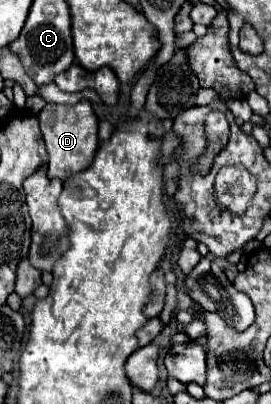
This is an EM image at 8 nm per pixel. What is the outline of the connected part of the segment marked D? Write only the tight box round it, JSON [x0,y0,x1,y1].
[39,101,97,181]

